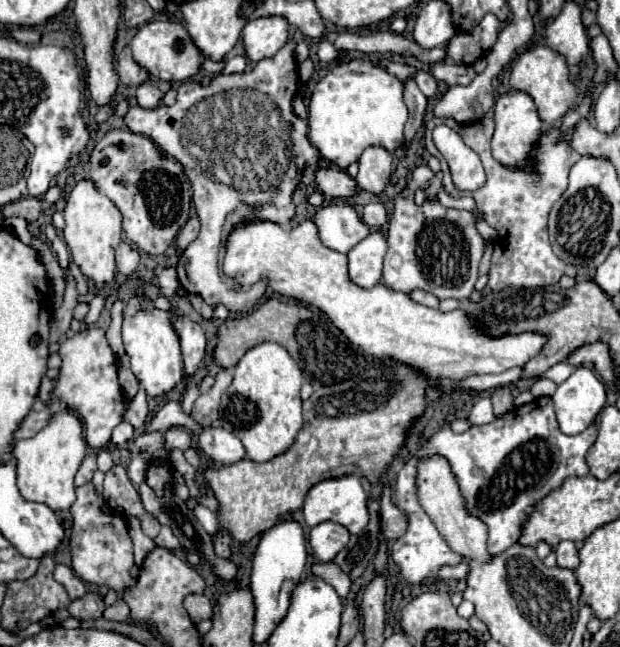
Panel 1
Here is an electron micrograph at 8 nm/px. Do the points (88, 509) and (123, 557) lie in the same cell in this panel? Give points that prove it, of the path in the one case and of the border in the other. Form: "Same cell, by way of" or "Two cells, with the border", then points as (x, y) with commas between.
Same cell, by way of (106, 532)

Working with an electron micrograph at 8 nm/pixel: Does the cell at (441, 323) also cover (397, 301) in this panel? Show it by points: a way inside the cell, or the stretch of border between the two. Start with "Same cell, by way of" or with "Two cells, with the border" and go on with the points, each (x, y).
Same cell, by way of (442, 324), (431, 329)

